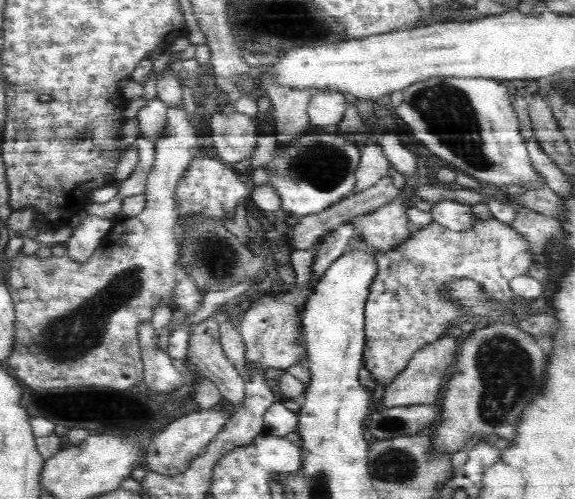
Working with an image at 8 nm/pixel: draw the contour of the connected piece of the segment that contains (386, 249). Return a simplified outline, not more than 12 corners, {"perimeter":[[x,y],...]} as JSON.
{"perimeter":[[407,205],[356,218],[364,241],[388,254],[415,232]]}

